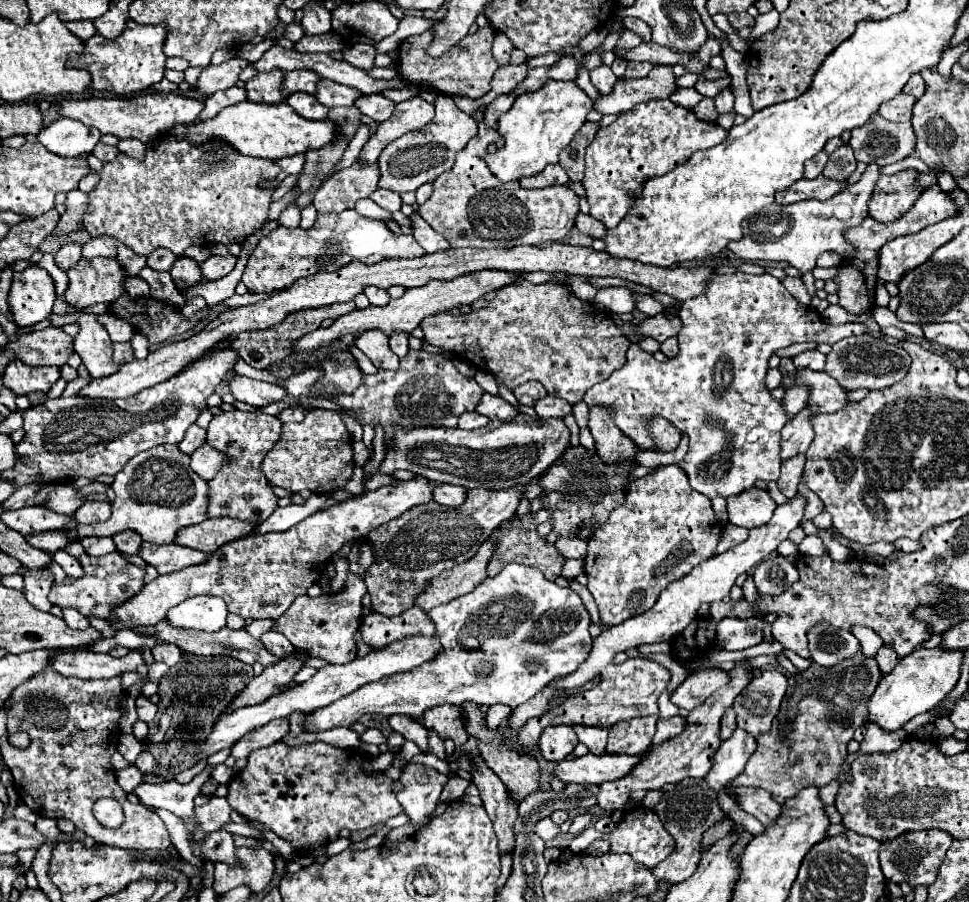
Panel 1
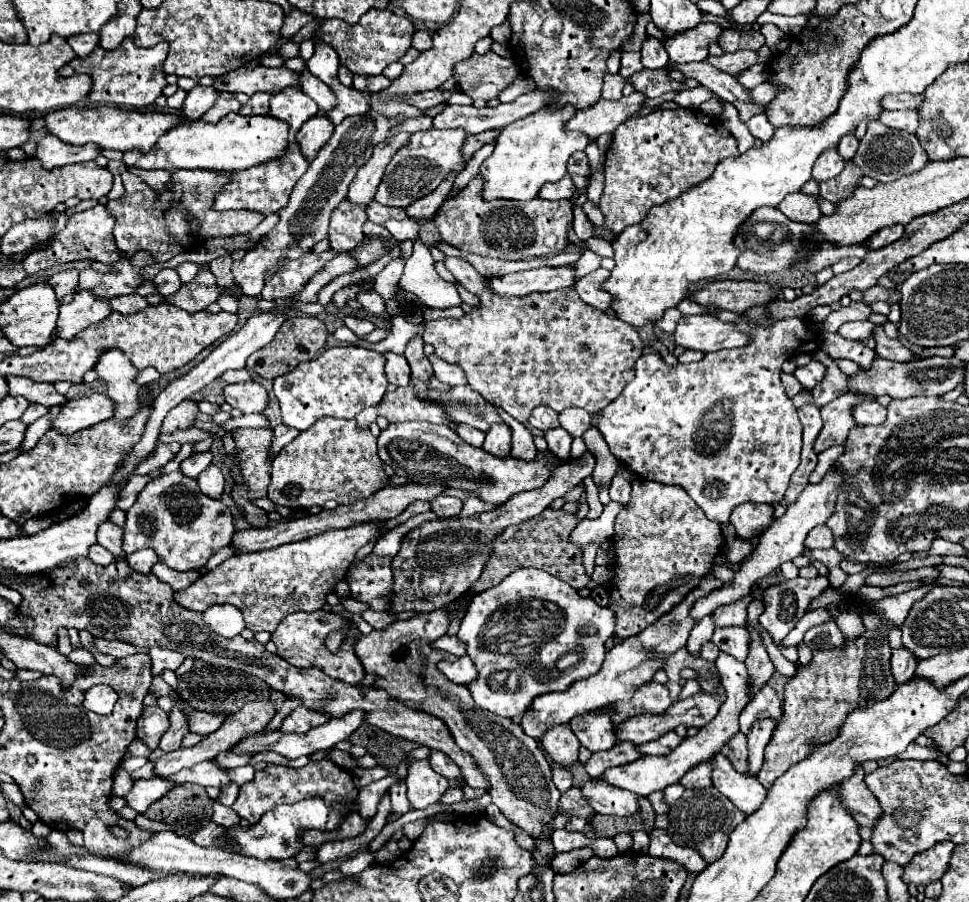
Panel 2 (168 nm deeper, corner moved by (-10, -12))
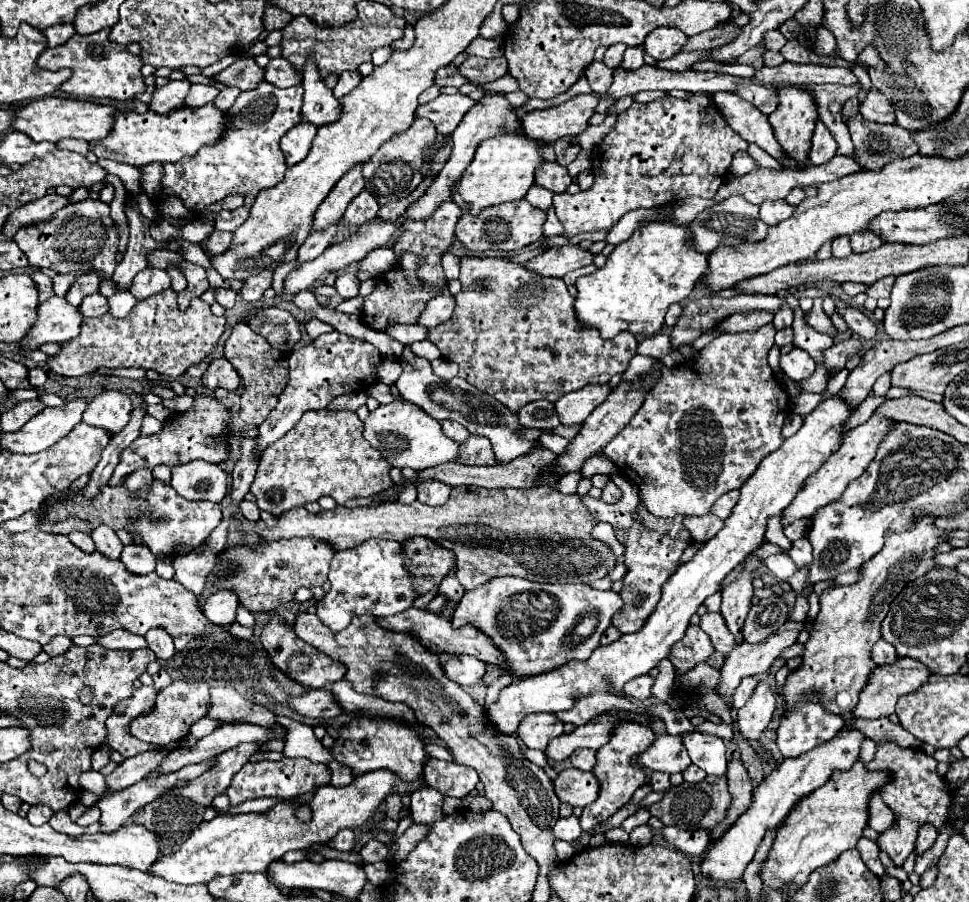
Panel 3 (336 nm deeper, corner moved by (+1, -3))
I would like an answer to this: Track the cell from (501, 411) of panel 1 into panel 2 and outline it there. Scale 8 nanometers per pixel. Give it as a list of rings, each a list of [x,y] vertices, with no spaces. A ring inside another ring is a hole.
[[[495,423],[487,431],[487,439],[483,443],[483,449],[489,453],[495,453],[499,457],[505,457],[511,451],[511,427],[507,423]]]

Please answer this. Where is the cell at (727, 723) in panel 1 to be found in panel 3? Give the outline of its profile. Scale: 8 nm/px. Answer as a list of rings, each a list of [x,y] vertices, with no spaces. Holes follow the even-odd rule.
[[[736,758],[728,762],[728,786],[730,786],[732,804],[726,812],[726,818],[720,824],[716,824],[716,828],[712,828],[710,842],[724,836],[724,832],[728,832],[728,828],[748,810],[750,800],[752,800],[752,782],[748,778],[748,772],[746,772],[744,764]]]

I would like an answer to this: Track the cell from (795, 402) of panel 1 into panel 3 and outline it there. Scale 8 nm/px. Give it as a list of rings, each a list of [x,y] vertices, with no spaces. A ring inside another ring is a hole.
[[[848,338],[848,340],[842,340],[842,342],[836,342],[832,348],[828,348],[824,352],[824,364],[830,370],[842,370],[846,360],[854,354],[858,354],[862,348],[862,342],[856,340],[856,338]]]

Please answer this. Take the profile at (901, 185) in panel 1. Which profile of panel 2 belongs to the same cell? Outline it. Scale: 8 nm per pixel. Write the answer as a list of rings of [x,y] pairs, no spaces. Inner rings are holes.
[[[891,225],[891,227],[883,227],[879,229],[875,235],[871,235],[871,241],[867,241],[869,249],[881,249],[885,245],[891,245],[893,241],[897,241],[899,237],[903,237],[905,227],[903,225]]]

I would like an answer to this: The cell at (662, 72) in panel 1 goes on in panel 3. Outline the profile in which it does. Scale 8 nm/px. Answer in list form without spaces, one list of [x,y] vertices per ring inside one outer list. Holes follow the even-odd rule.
[[[580,94],[560,106],[532,110],[522,116],[522,130],[528,138],[544,144],[554,144],[564,136],[578,136],[586,130],[596,104],[598,98],[594,94]]]

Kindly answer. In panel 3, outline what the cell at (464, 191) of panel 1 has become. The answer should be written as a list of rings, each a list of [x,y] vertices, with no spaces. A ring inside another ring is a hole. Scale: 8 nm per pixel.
[[[516,200],[516,204],[498,204],[496,208],[486,208],[480,216],[468,216],[468,212],[462,214],[462,218],[456,224],[456,238],[472,252],[484,252],[484,250],[522,250],[530,244],[540,242],[542,236],[542,224],[546,222],[546,212],[530,206],[530,202]]]

